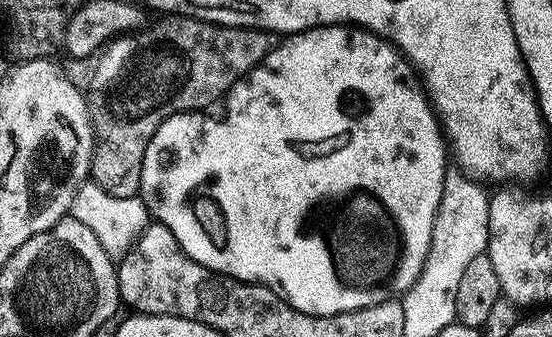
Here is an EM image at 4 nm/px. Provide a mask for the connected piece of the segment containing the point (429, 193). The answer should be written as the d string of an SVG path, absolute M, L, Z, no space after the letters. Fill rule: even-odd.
M354 25L311 27L276 42L261 63L231 86L225 96L226 103L227 112L223 119L214 119L211 113L193 111L169 117L157 133L153 133L147 146L139 186L143 204L158 222L167 226L173 237L177 237L183 252L219 275L281 289L281 298L290 307L310 315L356 311L406 295L427 261L433 221L449 170L449 151L437 112L431 106L415 68L403 58L403 52L382 35Z

